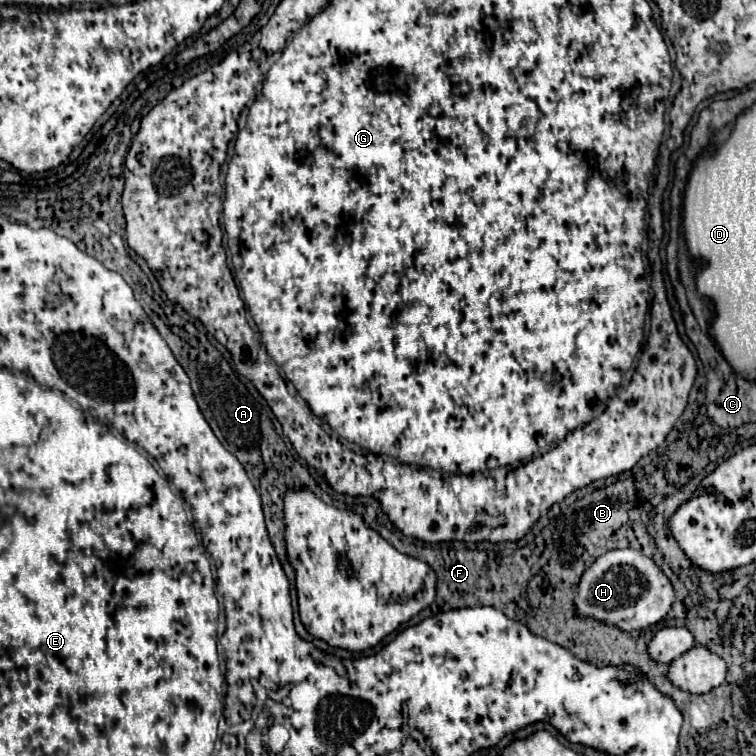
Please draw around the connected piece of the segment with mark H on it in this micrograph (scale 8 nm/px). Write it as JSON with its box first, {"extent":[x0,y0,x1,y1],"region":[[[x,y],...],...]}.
{"extent":[574,549,674,631],"region":[[[614,549],[596,559],[588,569],[584,571],[578,584],[574,598],[576,615],[580,617],[590,617],[600,623],[608,623],[610,627],[620,627],[622,631],[632,631],[632,629],[646,629],[660,619],[666,617],[674,603],[674,589],[672,583],[666,579],[666,575],[656,567],[652,559],[646,559],[640,551],[636,549]]]}

